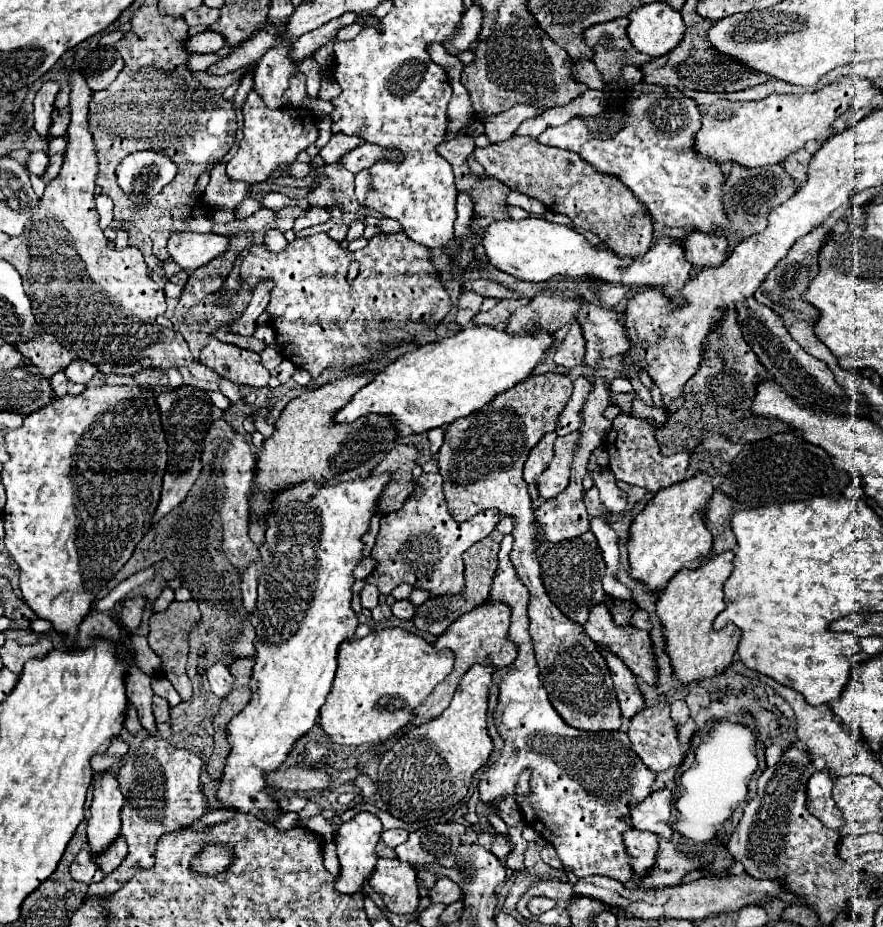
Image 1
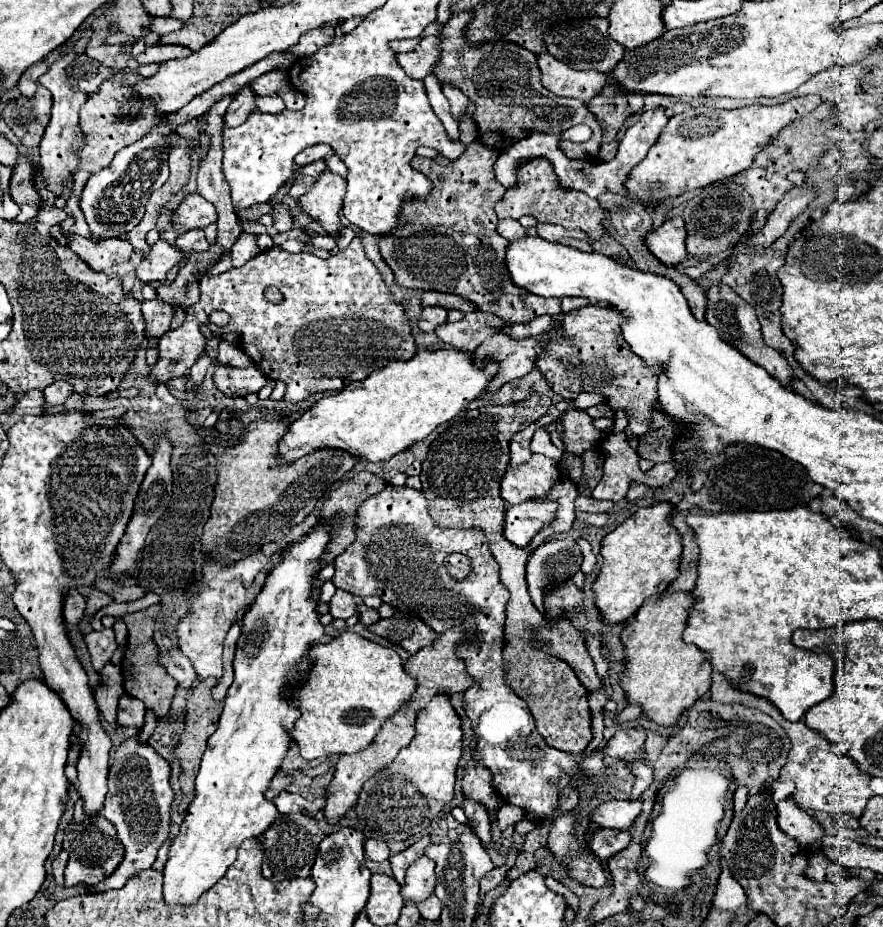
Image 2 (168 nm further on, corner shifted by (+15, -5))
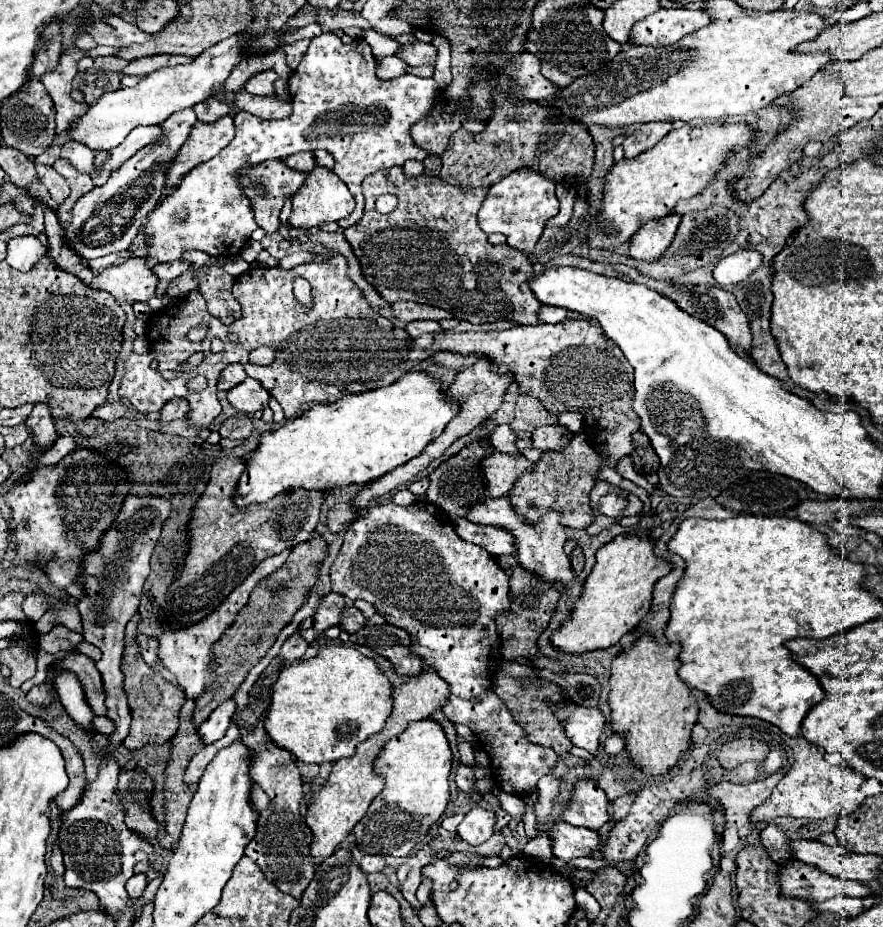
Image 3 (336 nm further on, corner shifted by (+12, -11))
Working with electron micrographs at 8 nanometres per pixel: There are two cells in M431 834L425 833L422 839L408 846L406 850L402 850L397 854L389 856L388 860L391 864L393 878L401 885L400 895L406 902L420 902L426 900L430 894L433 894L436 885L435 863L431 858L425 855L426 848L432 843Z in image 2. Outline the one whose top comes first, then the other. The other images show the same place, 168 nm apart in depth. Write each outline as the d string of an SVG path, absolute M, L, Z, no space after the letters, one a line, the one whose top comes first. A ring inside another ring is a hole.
M425 833L422 836L422 839L415 842L415 844L408 846L406 850L389 856L388 860L391 864L393 878L396 879L398 884L404 885L404 879L408 868L414 861L420 859L421 856L425 856L426 848L432 843L430 836L431 834Z
M421 856L408 868L401 885L400 895L406 902L420 902L433 894L436 885L435 863L427 856Z

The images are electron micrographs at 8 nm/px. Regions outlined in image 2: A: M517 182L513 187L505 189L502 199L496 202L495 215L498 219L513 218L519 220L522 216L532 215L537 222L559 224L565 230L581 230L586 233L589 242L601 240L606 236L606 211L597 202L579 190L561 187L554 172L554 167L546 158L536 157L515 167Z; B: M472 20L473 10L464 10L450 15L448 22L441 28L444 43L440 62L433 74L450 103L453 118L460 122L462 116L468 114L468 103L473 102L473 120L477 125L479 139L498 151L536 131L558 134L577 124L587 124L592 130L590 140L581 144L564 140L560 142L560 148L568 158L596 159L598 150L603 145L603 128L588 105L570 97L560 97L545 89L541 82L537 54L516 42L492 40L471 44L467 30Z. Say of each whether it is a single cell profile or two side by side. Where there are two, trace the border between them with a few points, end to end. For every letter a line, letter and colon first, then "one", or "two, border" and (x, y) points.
A: one
B: two, border (441, 84), (450, 83), (454, 85), (471, 101)

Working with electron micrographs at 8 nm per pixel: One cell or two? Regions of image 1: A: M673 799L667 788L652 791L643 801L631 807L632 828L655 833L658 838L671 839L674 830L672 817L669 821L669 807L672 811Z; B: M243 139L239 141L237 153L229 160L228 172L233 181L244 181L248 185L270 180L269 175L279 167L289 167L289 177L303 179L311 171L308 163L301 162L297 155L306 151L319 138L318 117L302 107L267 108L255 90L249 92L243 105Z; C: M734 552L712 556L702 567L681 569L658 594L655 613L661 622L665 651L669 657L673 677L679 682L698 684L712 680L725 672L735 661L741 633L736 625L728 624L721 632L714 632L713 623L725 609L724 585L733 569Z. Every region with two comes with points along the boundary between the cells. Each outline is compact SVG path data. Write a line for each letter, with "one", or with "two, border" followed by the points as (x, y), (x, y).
A: one
B: one
C: one

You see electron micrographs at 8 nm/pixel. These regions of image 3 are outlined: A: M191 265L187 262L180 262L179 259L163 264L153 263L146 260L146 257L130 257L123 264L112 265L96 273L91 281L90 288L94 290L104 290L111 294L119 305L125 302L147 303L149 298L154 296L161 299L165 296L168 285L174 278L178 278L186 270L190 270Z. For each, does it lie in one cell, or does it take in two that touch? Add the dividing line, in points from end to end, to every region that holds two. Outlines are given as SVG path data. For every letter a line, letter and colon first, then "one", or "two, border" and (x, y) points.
A: two, border (153, 263), (151, 269), (157, 279), (153, 292), (155, 295)

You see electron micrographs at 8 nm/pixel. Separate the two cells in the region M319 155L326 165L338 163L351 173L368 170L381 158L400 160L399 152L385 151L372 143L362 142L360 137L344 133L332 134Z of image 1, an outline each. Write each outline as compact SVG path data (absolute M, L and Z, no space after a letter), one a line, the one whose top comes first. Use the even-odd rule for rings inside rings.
M344 133L332 134L331 140L321 148L319 155L326 165L338 163L341 157L355 149L361 142L360 137L347 136Z
M361 142L355 149L341 157L338 164L341 164L351 173L358 173L359 171L368 170L381 158L400 160L400 154L394 151L385 151L376 145L372 145L372 143Z

